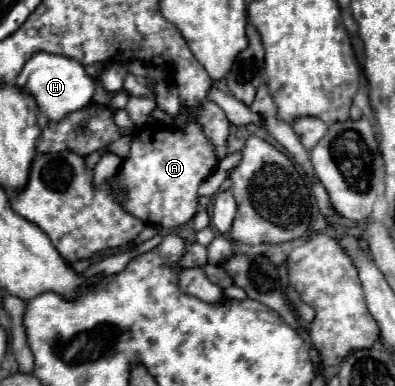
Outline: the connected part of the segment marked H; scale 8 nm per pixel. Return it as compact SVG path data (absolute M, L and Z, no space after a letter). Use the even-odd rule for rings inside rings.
M38 52L22 68L22 72L16 80L16 86L20 90L32 94L34 100L38 102L38 106L48 116L48 120L56 122L56 120L62 120L68 112L74 112L74 110L88 106L88 102L94 96L96 82L94 82L94 78L84 74L84 66L80 62L66 58L66 56L54 56L54 54Z

